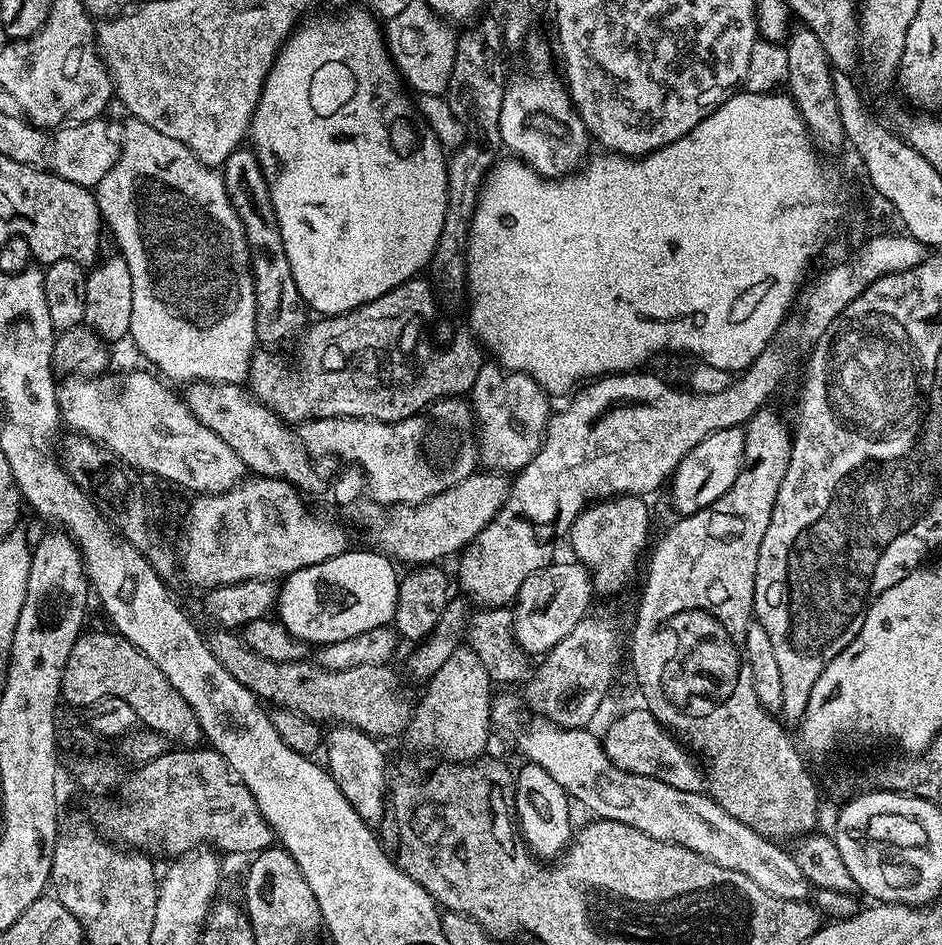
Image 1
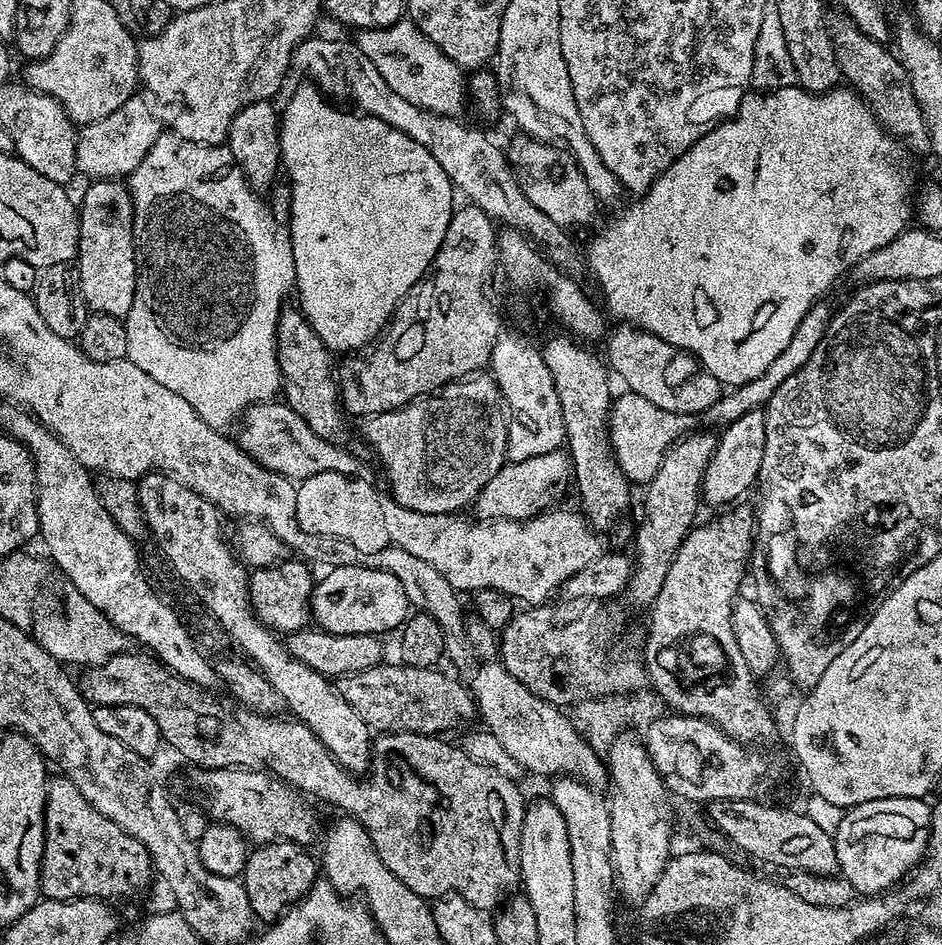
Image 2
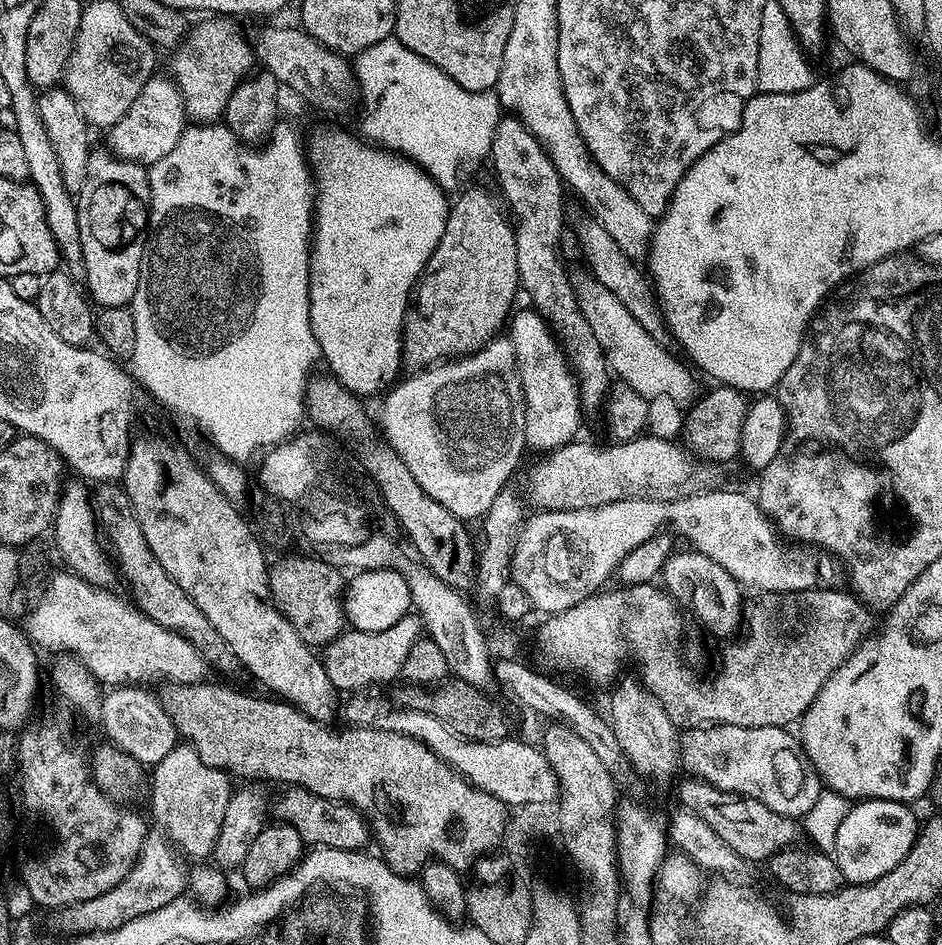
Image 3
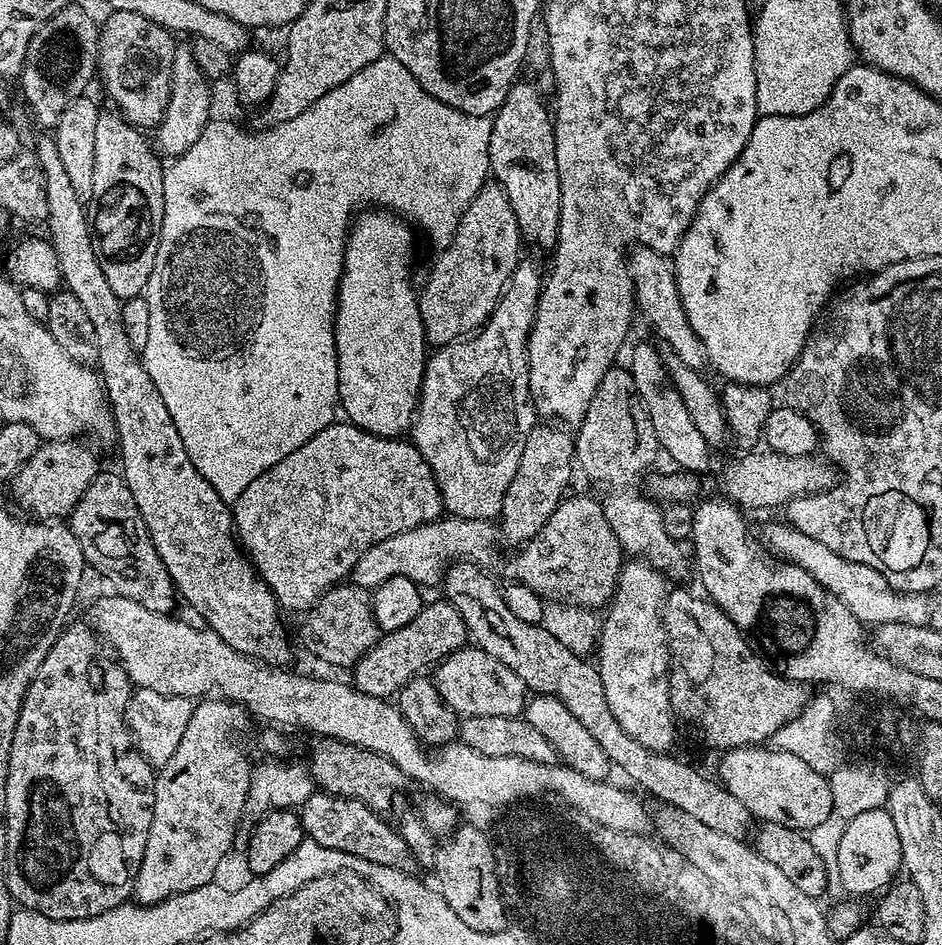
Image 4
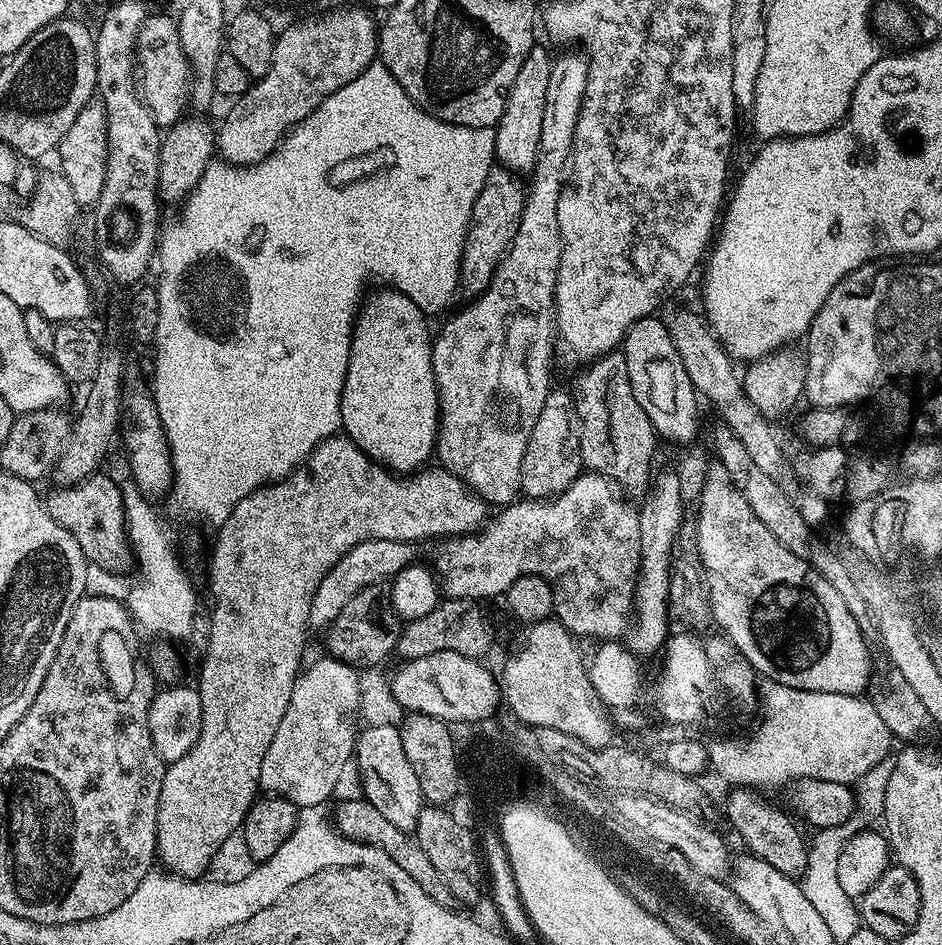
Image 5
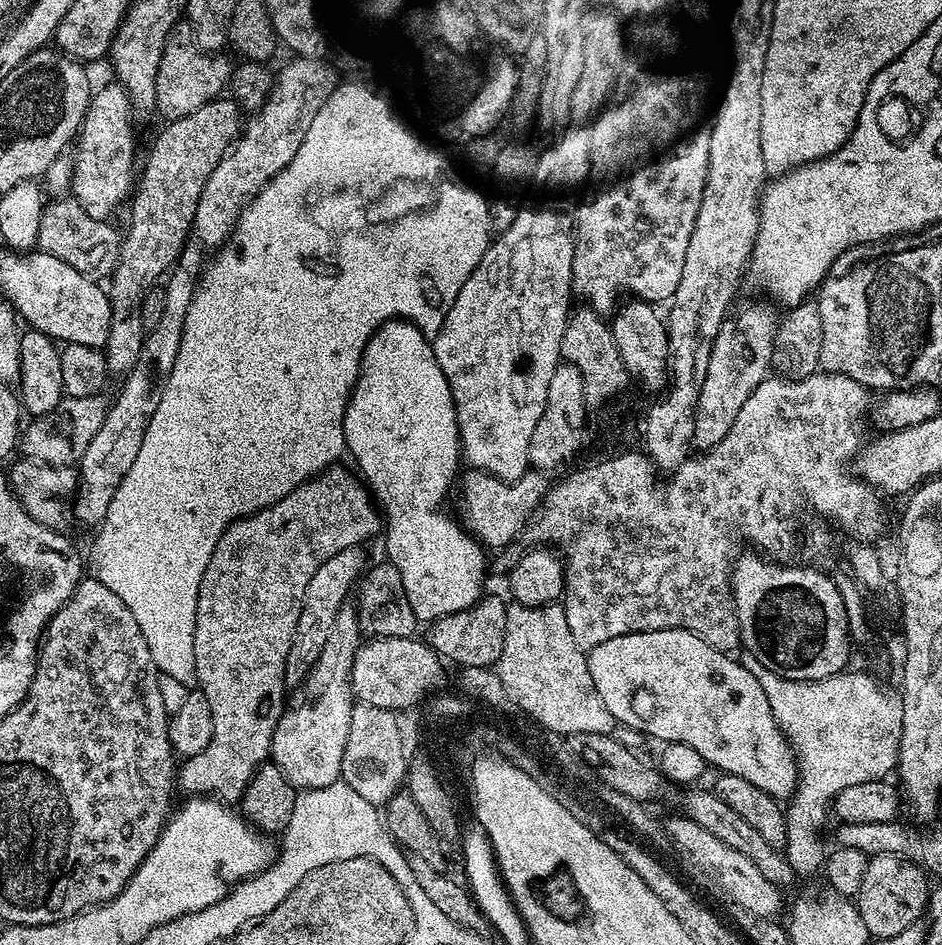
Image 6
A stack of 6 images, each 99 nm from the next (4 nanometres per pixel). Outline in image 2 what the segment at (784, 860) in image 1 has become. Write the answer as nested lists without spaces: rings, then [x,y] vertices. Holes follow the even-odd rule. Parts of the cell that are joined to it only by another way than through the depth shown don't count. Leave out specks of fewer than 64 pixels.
[[[499,661],[482,665],[474,674],[470,691],[477,703],[485,729],[505,747],[521,769],[542,776],[575,776],[590,786],[607,783],[608,771],[603,757],[576,731],[571,719],[557,705],[534,694]]]

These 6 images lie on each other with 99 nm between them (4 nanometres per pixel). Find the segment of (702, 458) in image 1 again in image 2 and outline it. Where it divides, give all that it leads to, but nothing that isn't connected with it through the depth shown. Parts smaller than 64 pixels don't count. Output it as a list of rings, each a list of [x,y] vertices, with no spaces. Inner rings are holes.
[[[757,410],[742,414],[742,418],[727,425],[721,432],[724,433],[719,433],[716,449],[704,471],[704,481],[700,484],[700,491],[705,505],[732,506],[739,501],[736,499],[755,482],[756,475],[761,475],[764,467],[764,447],[766,446],[764,413]]]

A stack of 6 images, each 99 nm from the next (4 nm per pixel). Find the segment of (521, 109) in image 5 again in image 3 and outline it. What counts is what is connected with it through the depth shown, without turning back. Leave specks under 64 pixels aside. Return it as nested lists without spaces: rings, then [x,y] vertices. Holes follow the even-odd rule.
[[[515,118],[501,119],[496,127],[496,137],[492,139],[490,153],[491,164],[504,190],[504,198],[509,208],[507,211],[514,217],[518,278],[523,295],[525,292],[532,299],[531,307],[547,322],[553,336],[564,349],[568,366],[580,390],[581,409],[599,409],[608,398],[614,376],[598,338],[594,338],[594,330],[590,330],[590,322],[586,322],[580,312],[573,281],[568,281],[568,272],[560,261],[559,250],[556,249],[560,244],[560,235],[564,232],[566,185],[560,179],[558,170],[554,170],[554,162],[550,162],[538,138],[534,138],[527,126]]]

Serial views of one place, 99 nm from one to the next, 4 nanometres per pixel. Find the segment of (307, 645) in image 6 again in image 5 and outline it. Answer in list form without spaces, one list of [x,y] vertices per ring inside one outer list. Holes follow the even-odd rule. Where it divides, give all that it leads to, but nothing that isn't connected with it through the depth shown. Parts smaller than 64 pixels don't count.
[[[367,540],[354,550],[347,552],[329,572],[318,582],[318,590],[314,590],[314,598],[310,602],[309,629],[327,630],[331,628],[334,618],[342,614],[342,606],[354,598],[366,586],[391,581],[413,563],[413,545],[406,540]]]

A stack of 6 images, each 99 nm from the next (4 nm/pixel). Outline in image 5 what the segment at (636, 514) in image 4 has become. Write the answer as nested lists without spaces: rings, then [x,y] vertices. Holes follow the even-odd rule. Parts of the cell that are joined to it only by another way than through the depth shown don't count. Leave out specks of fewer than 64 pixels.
[[[613,350],[607,356],[591,361],[583,372],[574,399],[582,430],[584,467],[621,484],[625,493],[643,497],[651,487],[658,437],[631,389],[624,353]]]

